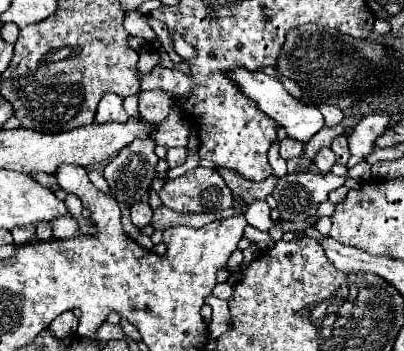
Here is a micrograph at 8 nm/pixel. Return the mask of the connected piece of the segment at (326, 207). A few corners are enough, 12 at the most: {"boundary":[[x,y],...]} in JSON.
{"boundary":[[323,201],[317,213],[307,219],[307,223],[317,223],[321,217],[333,215],[331,201]]}

